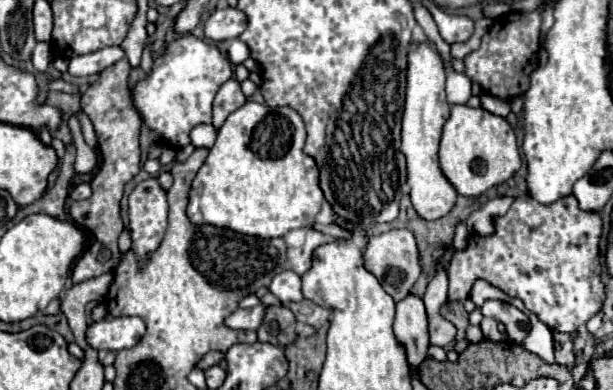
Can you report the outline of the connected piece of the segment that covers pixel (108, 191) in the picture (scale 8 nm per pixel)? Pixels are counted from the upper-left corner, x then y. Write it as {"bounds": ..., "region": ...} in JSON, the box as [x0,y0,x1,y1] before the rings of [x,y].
{"bounds":[70,58,142,284],"region":[[[122,58],[118,60],[118,64],[104,68],[98,80],[92,82],[88,90],[82,94],[82,112],[90,118],[94,126],[98,146],[102,152],[102,166],[98,174],[92,178],[92,196],[80,202],[72,202],[70,206],[72,220],[92,236],[92,242],[88,244],[88,248],[82,252],[82,256],[76,260],[72,268],[72,276],[70,276],[72,284],[80,284],[84,280],[90,280],[108,272],[116,268],[120,260],[118,236],[124,230],[124,224],[120,218],[120,200],[124,194],[124,184],[132,180],[140,170],[138,136],[142,126],[138,112],[132,108],[128,100],[128,90],[126,90],[128,74],[130,74],[130,64],[126,58]]]}

